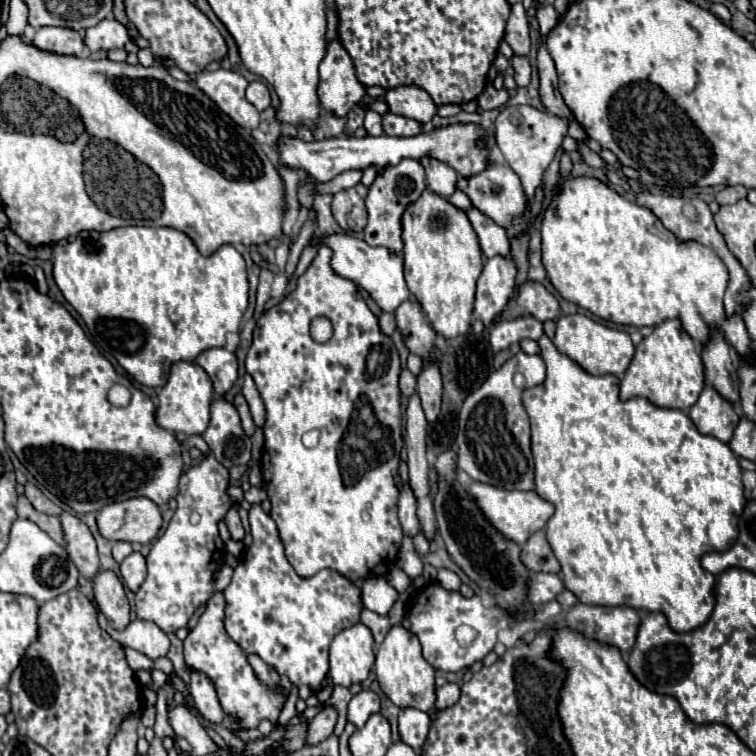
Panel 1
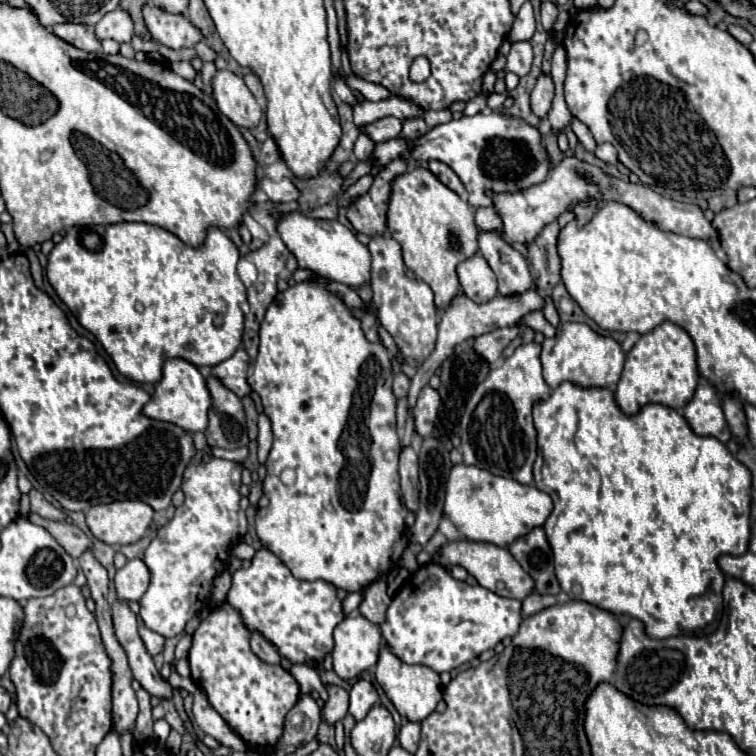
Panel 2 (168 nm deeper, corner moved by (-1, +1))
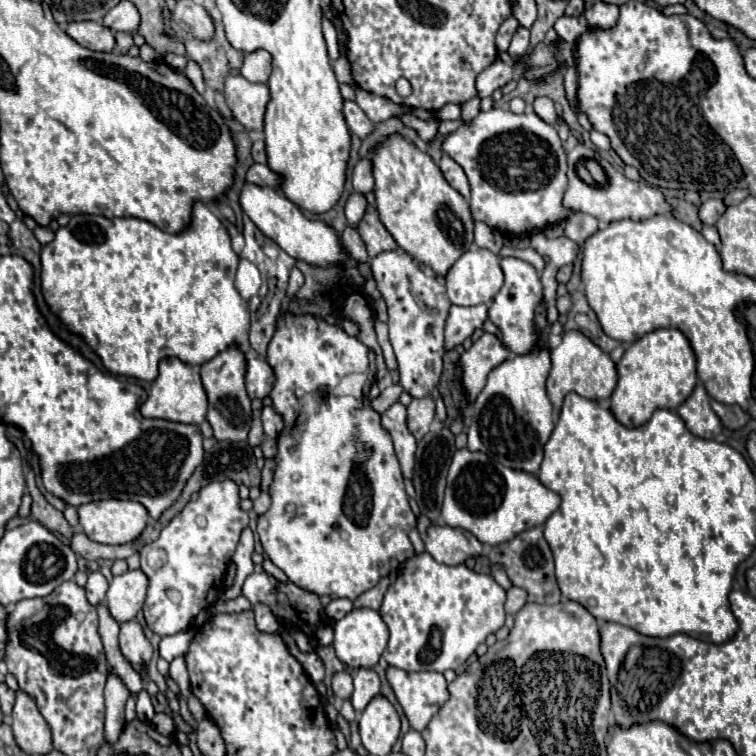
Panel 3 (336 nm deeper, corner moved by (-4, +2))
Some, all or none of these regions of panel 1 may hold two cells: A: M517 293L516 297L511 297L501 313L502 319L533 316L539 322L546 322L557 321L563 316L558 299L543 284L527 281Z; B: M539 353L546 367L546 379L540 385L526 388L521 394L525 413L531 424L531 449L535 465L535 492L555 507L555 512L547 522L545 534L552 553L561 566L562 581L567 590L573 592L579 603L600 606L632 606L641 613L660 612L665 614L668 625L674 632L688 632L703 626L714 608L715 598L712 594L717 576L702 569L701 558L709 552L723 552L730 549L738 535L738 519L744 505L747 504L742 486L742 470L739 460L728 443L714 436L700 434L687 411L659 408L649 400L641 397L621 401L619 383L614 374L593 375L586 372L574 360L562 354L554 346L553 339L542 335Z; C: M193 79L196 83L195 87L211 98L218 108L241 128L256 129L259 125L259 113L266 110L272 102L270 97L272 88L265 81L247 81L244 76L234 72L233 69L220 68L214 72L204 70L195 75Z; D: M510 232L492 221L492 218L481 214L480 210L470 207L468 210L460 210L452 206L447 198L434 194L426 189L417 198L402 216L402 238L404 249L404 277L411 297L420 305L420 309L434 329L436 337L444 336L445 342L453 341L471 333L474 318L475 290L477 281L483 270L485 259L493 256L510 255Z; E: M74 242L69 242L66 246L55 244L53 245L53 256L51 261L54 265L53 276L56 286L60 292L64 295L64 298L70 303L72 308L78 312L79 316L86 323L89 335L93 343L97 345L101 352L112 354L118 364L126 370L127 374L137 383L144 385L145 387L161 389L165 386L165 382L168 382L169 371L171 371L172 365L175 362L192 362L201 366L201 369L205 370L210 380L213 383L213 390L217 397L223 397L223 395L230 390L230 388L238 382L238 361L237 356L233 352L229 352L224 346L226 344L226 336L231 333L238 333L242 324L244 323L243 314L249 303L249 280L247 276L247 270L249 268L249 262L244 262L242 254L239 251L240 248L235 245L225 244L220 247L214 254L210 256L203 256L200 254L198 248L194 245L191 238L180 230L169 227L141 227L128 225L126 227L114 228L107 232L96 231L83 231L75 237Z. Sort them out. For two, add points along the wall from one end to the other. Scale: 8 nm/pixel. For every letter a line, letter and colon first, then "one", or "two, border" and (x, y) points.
A: one
B: one
C: two, border (249, 81), (244, 90), (244, 97), (258, 113)
D: two, border (465, 210), (465, 216), (475, 233), (480, 252), (485, 258)
E: two, border (223, 347), (218, 346), (204, 349), (194, 360)

